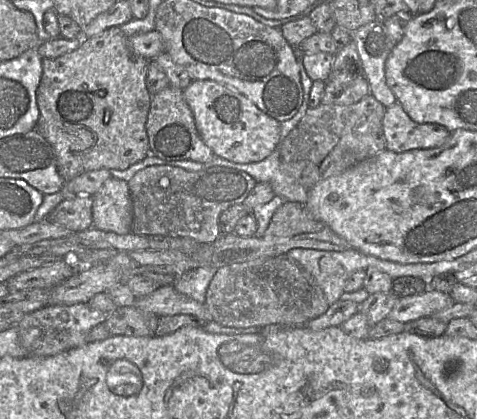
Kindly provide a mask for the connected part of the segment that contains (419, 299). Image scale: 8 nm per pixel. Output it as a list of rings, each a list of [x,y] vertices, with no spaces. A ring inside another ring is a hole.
[[[428,289],[422,294],[399,298],[387,318],[407,323],[431,316],[452,303],[454,301],[450,294]]]

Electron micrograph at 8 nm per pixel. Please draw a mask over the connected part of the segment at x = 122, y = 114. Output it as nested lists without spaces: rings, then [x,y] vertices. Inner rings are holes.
[[[111,27],[94,37],[83,38],[82,44],[72,52],[66,53],[55,59],[46,58],[42,60],[42,78],[37,89],[37,104],[40,116],[36,128],[53,147],[57,158],[58,172],[65,182],[88,171],[99,169],[125,170],[150,154],[146,130],[146,122],[152,100],[152,94],[147,88],[147,75],[150,60],[133,51],[129,38],[130,37],[127,37],[123,33],[120,27]]]

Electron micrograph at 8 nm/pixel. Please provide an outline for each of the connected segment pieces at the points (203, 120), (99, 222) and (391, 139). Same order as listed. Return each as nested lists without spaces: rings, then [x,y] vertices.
[[[194,80],[183,89],[183,95],[194,115],[200,136],[218,157],[236,163],[260,162],[280,142],[281,123],[231,87],[214,80]]]
[[[111,177],[92,198],[94,228],[117,234],[132,231],[133,204],[126,181]]]
[[[397,101],[386,108],[383,130],[386,149],[396,153],[440,147],[451,134],[440,124],[415,122]]]

